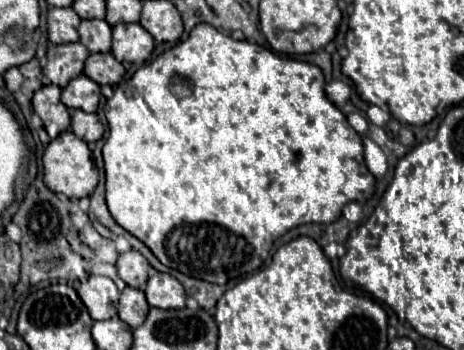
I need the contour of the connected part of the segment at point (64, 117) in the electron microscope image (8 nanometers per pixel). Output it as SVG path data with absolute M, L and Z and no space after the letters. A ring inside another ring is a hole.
M54 84L52 86L44 86L32 98L34 112L42 118L44 128L46 128L50 138L56 138L58 134L62 134L70 126L70 112L60 102L60 90L62 88L54 86Z

